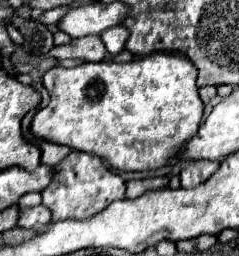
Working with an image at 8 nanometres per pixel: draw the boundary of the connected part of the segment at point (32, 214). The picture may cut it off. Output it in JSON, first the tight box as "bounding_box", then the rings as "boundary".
{"bounding_box":[17,204,51,228],"boundary":[[[41,204],[19,210],[19,220],[17,220],[19,228],[35,228],[35,226],[43,226],[49,222],[51,222],[51,210]]]}

